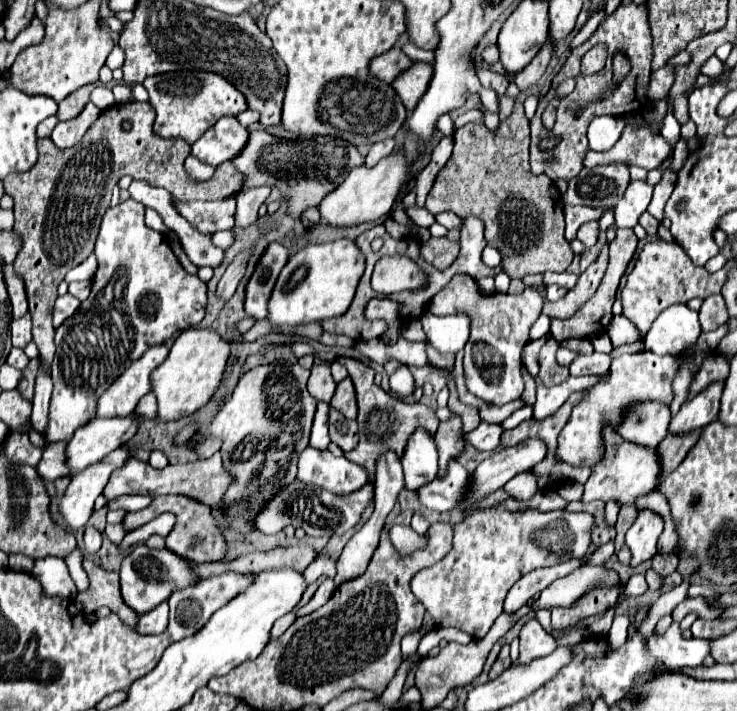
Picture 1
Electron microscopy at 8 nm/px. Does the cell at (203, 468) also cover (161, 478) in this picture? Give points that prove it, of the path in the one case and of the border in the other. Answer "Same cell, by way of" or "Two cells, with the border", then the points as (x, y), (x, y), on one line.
Same cell, by way of (182, 472)

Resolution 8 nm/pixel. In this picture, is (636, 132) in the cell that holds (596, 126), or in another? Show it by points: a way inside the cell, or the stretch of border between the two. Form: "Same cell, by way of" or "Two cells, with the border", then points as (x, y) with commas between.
Two cells, with the border (589, 150), (602, 152), (612, 148), (624, 130), (625, 121), (623, 116)

